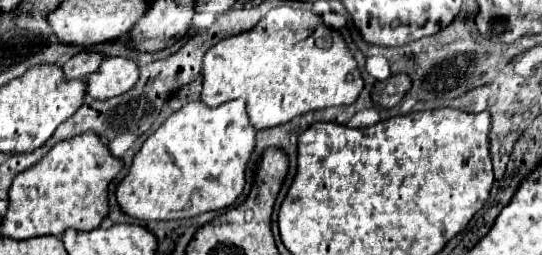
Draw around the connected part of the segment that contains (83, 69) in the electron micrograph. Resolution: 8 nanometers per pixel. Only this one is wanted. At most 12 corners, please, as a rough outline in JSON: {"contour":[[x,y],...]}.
{"contour":[[81,51],[63,71],[71,79],[87,79],[99,69],[101,53]]}

